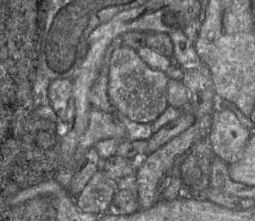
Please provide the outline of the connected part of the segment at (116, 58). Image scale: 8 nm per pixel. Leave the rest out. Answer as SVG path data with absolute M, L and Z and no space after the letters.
M117 46L110 58L108 96L114 109L133 122L152 123L168 106L165 72L149 67L131 47Z

